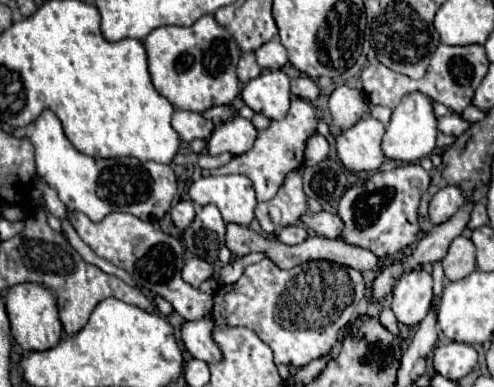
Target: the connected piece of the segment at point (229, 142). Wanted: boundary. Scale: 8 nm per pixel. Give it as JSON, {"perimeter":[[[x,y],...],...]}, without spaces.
{"perimeter":[[[234,116],[232,120],[224,122],[214,130],[214,134],[208,140],[208,152],[210,154],[230,152],[232,156],[238,156],[250,150],[256,136],[258,136],[258,130],[252,126],[250,120],[242,116]]]}

